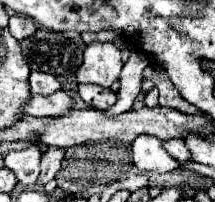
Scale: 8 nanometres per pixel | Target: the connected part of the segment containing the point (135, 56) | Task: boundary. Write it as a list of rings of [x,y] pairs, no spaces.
[[[133,52],[133,54],[129,56],[129,60],[125,62],[125,66],[123,66],[123,70],[121,70],[121,76],[119,76],[121,88],[119,88],[117,94],[119,94],[121,98],[117,100],[117,104],[115,104],[111,110],[105,112],[107,116],[115,116],[115,114],[123,114],[123,112],[127,112],[127,110],[131,110],[135,98],[141,94],[143,70],[145,70],[147,66],[149,66],[149,58],[147,58],[145,54]]]

